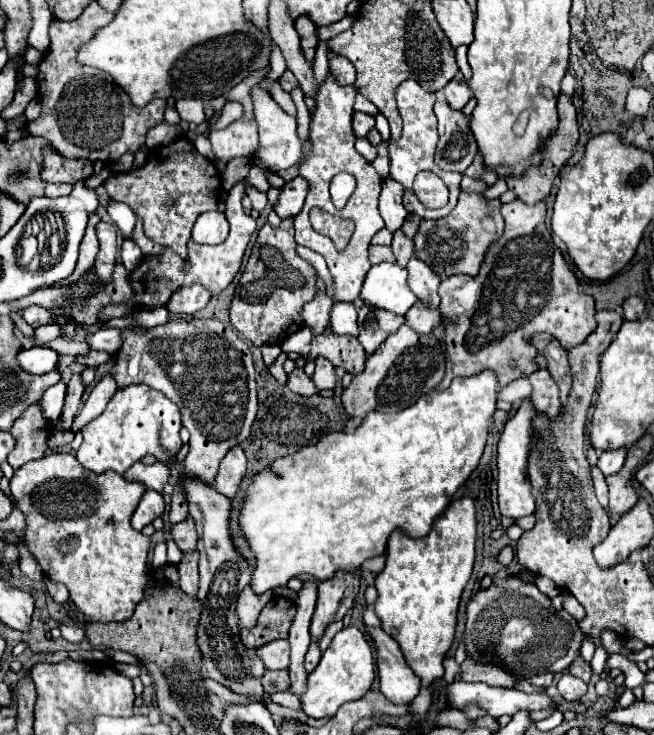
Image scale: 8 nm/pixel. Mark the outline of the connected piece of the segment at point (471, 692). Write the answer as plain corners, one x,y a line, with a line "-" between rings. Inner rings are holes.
456,680
454,684
446,688
446,692
448,692
448,702
452,706
478,704
494,718
502,715
513,716
520,710
542,710
542,708
556,710
558,708
558,702
554,702
542,690
526,694
514,688
496,688
496,686
488,686
480,682

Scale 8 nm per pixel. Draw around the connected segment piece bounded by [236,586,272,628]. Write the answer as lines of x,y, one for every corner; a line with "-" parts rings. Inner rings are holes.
246,586
238,598
238,606
236,606
236,612
238,612
238,618
240,618
240,624
244,628
252,628
258,620
258,614
260,610
270,602
272,598
272,590
264,592
264,594
254,594
250,586

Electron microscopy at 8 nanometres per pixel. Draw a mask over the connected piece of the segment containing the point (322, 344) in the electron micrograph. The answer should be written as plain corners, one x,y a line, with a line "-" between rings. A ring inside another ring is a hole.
334,332
312,338
310,358
314,360
318,356
328,358
336,368
342,366
352,376
360,374
366,362
366,352
354,336
334,336

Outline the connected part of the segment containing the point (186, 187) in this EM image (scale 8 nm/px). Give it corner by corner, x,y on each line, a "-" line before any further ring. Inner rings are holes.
186,136
176,138
168,146
150,150
142,168
114,174
106,180
104,188
112,200
128,204
138,216
142,216
144,232
150,240
170,246
178,254
184,254
196,218
206,210
216,210
222,192
216,164
198,154

